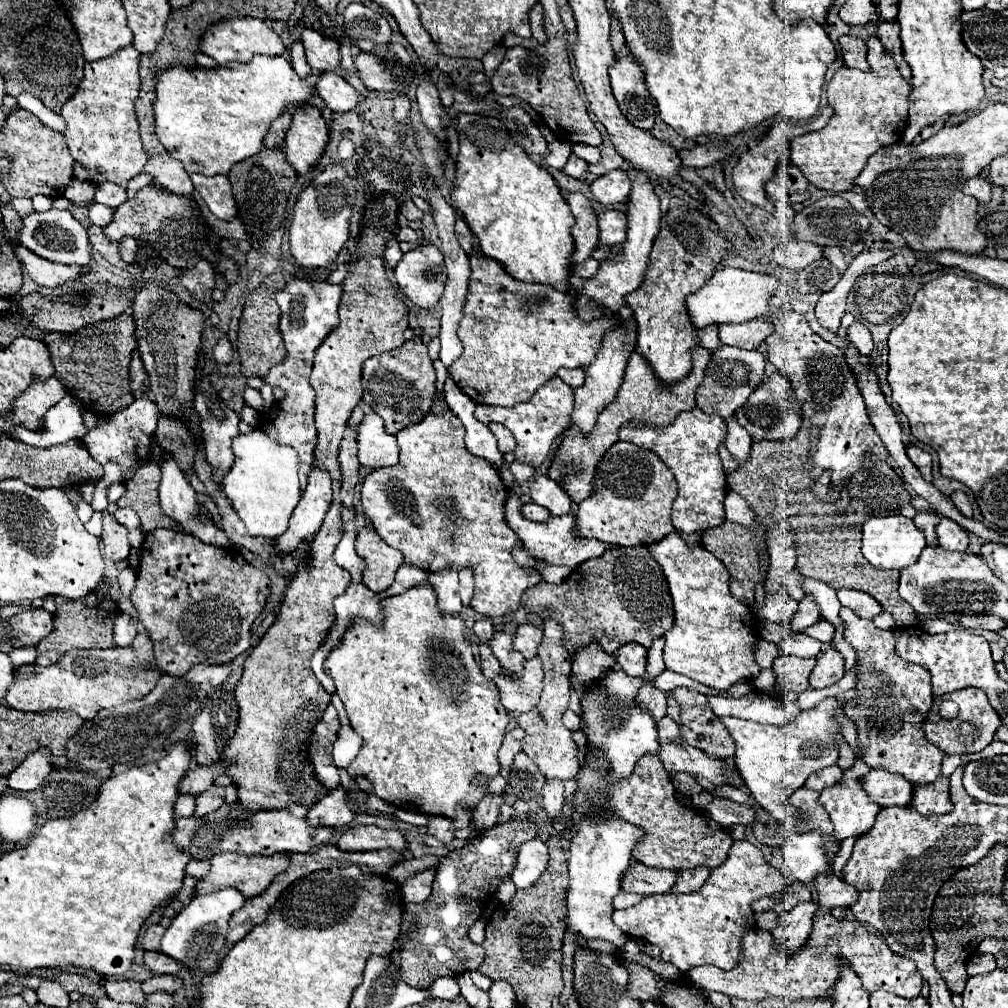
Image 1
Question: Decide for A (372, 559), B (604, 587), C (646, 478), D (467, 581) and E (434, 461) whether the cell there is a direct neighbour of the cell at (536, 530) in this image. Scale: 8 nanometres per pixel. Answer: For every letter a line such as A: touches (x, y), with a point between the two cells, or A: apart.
A: apart
B: touches (592, 558)
C: touches (588, 537)
D: apart
E: touches (507, 522)

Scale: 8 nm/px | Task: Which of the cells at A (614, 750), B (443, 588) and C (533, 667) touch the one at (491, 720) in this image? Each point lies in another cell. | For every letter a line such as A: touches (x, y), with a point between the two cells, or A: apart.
A: apart
B: touches (437, 601)
C: touches (499, 698)

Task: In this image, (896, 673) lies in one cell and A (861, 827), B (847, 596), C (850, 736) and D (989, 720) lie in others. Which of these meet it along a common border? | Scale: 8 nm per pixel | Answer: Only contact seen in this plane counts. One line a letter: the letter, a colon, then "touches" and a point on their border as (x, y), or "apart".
A: touches (866, 763)
B: touches (856, 613)
C: touches (857, 733)
D: touches (925, 734)

